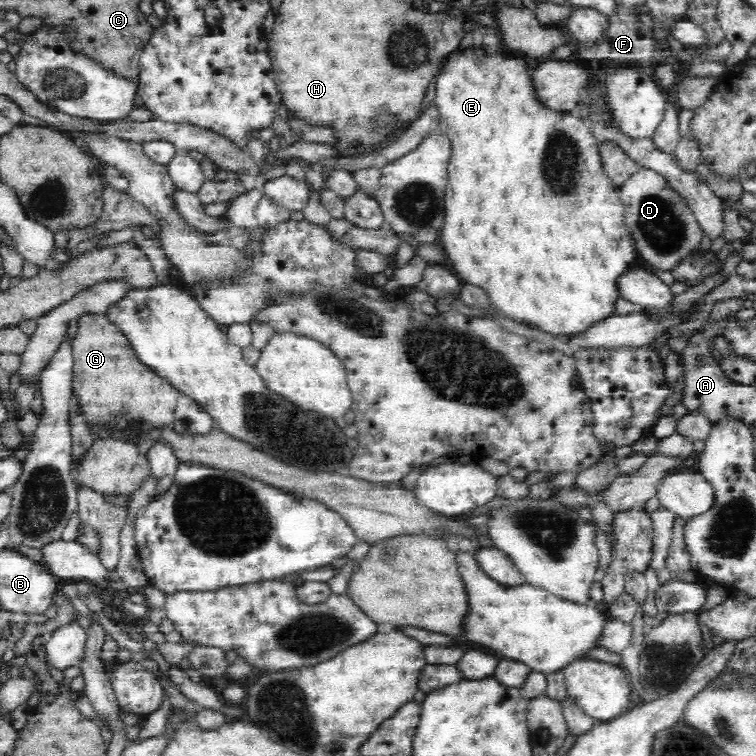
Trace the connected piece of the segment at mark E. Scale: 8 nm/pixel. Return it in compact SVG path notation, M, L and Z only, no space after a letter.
M500 48L495 55L483 54L479 50L466 49L452 54L445 60L437 76L435 103L440 111L439 126L452 141L452 154L447 166L449 182L445 188L444 220L440 226L439 242L452 264L452 270L461 284L476 286L487 295L490 305L503 314L532 330L546 332L558 340L580 338L589 332L594 325L615 314L616 302L622 298L620 278L630 271L630 266L636 260L637 252L624 222L624 207L619 199L617 189L606 176L599 154L600 139L593 133L588 124L578 118L574 112L559 113L542 107L536 101L531 79L525 70L522 59L516 59Z

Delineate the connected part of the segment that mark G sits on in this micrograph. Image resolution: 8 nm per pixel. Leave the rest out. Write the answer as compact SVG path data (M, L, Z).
M82 310L71 347L74 357L73 389L90 425L108 424L112 414L128 410L128 404L134 410L148 408L146 422L154 424L154 427L173 424L179 390L138 358L128 334L108 314Z

